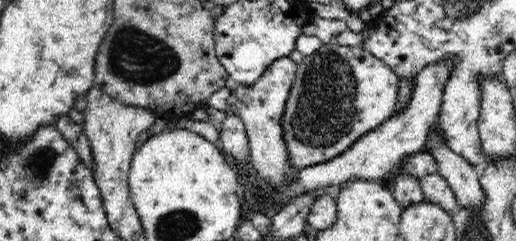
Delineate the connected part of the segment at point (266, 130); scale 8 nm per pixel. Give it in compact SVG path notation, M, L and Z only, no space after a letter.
M289 57L276 59L252 84L237 84L231 91L234 101L233 111L237 112L244 121L247 130L250 161L257 169L258 177L265 183L274 185L275 191L279 185L283 185L283 181L289 181L297 170L289 164L289 154L285 150L285 140L281 130L281 115L296 78L296 65Z

